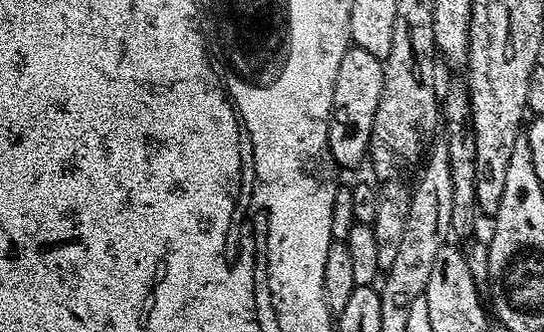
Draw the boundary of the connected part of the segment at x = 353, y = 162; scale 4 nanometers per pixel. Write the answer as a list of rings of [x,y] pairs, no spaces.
[[[354,45],[347,48],[345,57],[339,59],[341,69],[337,69],[337,85],[331,88],[333,109],[329,129],[329,149],[335,158],[336,168],[351,171],[368,162],[371,150],[371,130],[373,129],[377,105],[383,92],[384,60],[373,57],[366,49]]]

